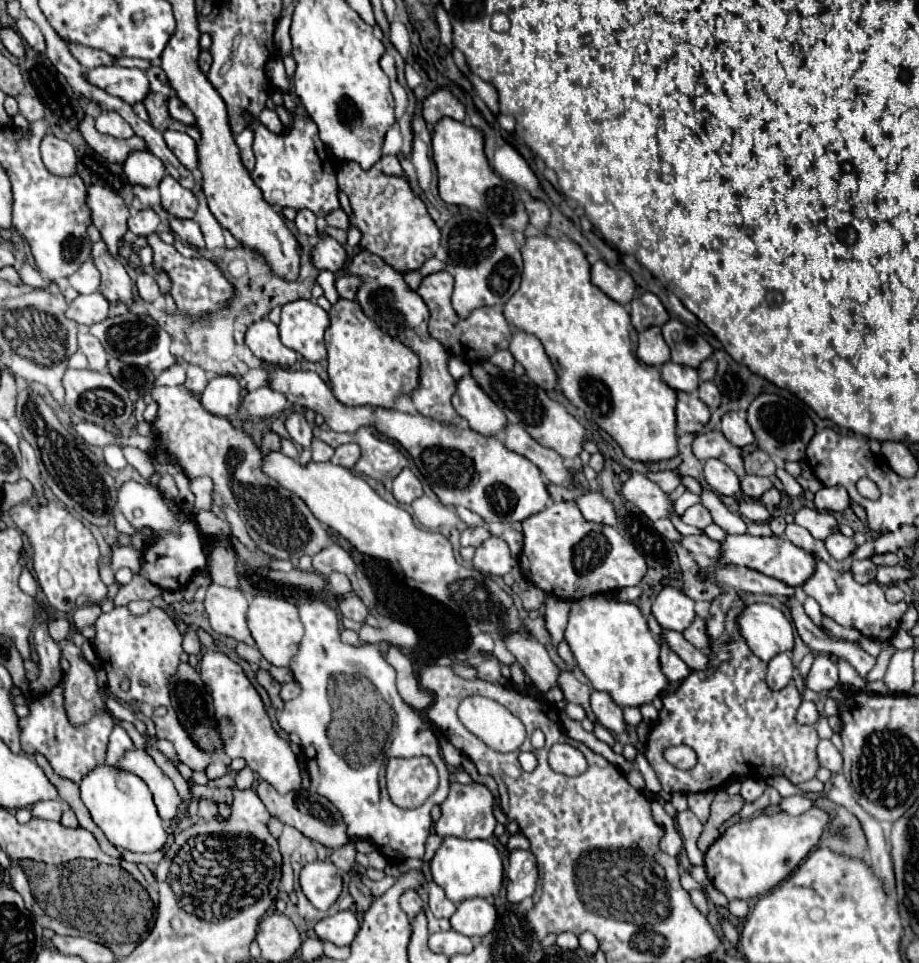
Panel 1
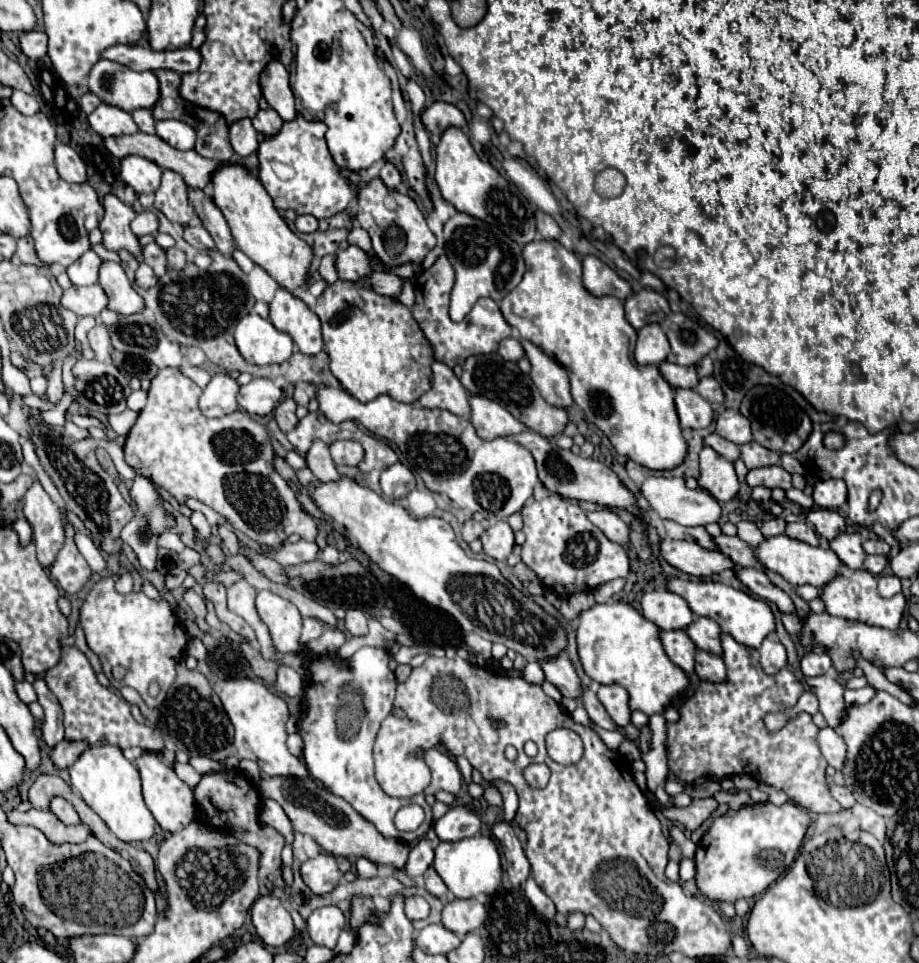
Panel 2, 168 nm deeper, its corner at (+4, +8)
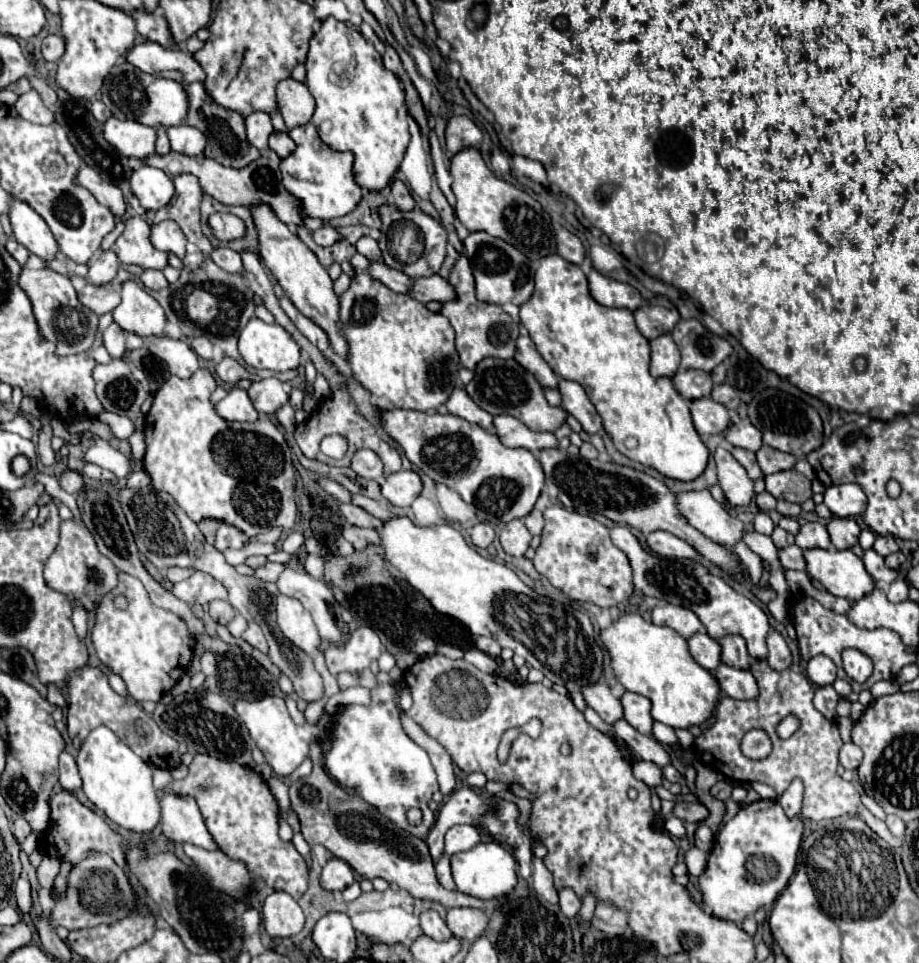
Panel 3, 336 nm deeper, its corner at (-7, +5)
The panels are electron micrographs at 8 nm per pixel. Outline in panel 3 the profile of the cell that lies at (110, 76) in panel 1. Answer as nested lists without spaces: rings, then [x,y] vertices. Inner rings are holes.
[[[129,62],[115,64],[109,72],[109,76],[103,82],[101,88],[101,100],[103,104],[113,112],[115,118],[119,120],[135,120],[145,126],[179,126],[185,122],[189,102],[187,102],[187,92],[185,86],[175,82],[175,80],[165,80],[165,78],[155,78],[151,74],[141,72],[139,68],[131,66]]]

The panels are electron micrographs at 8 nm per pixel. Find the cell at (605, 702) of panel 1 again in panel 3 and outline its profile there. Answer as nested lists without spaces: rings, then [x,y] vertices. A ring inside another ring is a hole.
[[[625,692],[625,696],[621,698],[621,704],[625,710],[625,720],[641,734],[651,736],[651,728],[655,722],[651,718],[651,700],[635,692]]]

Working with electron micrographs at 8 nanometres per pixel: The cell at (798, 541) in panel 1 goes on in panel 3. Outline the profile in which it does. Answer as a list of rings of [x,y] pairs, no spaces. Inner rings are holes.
[[[807,522],[801,526],[799,534],[795,536],[795,544],[803,550],[811,550],[811,548],[831,548],[831,540],[829,540],[829,532],[825,528],[825,524],[821,522]]]

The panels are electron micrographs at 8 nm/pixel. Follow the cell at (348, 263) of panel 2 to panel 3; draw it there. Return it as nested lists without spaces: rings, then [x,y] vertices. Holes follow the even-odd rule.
[[[373,262],[369,266],[369,272],[375,280],[383,282],[385,286],[389,286],[391,290],[395,292],[401,292],[401,294],[407,294],[413,286],[413,280],[405,274],[405,272],[399,272],[399,270],[393,270],[389,266],[385,266],[383,262]]]

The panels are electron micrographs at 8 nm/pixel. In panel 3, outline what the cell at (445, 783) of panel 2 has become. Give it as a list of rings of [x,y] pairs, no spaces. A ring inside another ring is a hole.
[[[379,672],[377,680],[379,688],[371,690],[373,700],[369,706],[351,704],[337,712],[337,722],[331,732],[331,750],[325,754],[325,768],[341,786],[355,788],[365,802],[373,804],[399,828],[423,838],[435,822],[435,816],[427,806],[431,794],[439,790],[435,770],[427,752],[403,732],[399,712],[393,702],[395,682],[387,672]],[[411,808],[419,808],[423,814],[423,822],[417,826],[407,822],[407,810]]]

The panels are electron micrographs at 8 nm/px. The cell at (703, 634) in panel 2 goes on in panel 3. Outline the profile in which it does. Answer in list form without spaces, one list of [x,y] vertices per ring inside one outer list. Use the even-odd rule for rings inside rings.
[[[727,636],[727,638],[721,638],[719,644],[723,646],[723,654],[721,654],[723,664],[733,666],[733,668],[741,668],[741,670],[749,670],[751,656],[747,654],[747,646],[745,646],[743,638]]]

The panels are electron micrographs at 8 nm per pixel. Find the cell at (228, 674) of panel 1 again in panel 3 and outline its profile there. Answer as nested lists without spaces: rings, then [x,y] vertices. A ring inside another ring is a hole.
[[[265,696],[261,700],[239,700],[235,704],[235,712],[243,718],[251,738],[257,742],[257,746],[261,748],[261,752],[265,754],[265,760],[271,764],[273,772],[281,778],[289,776],[291,772],[295,772],[295,768],[301,766],[301,762],[309,756],[309,742],[313,738],[313,734],[319,734],[317,726],[299,726],[291,720],[285,700],[283,698],[275,698],[275,696]]]

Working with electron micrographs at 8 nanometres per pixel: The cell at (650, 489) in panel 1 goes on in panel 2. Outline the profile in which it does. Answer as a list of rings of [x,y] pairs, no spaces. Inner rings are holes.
[[[646,477],[644,483],[640,485],[642,495],[646,497],[646,501],[650,503],[650,507],[662,517],[662,519],[670,519],[676,521],[680,525],[686,527],[694,527],[694,525],[706,525],[706,523],[716,523],[720,519],[720,505],[718,501],[704,489],[688,489],[684,485],[684,479],[678,477]]]

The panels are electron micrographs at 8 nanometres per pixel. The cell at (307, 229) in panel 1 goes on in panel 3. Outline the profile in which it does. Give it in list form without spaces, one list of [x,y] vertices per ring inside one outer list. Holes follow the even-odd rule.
[[[325,224],[321,230],[315,230],[315,232],[313,232],[313,238],[315,238],[315,242],[317,242],[319,246],[333,246],[335,242],[339,242],[341,234],[339,234],[333,226]]]

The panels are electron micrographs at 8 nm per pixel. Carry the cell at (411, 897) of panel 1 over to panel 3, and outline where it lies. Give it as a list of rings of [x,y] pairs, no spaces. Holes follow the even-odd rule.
[[[427,910],[421,914],[421,930],[423,930],[423,934],[427,934],[429,938],[433,938],[437,942],[445,942],[445,940],[453,938],[451,930],[447,928],[447,924],[439,918],[439,914],[435,910]]]

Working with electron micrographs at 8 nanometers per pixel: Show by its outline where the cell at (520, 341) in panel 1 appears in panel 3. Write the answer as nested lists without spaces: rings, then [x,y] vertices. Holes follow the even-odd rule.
[[[561,380],[559,382],[559,392],[563,396],[563,410],[573,414],[581,422],[581,426],[587,434],[597,434],[597,432],[603,430],[603,420],[597,414],[591,400],[587,398],[583,386],[579,386],[577,382]]]

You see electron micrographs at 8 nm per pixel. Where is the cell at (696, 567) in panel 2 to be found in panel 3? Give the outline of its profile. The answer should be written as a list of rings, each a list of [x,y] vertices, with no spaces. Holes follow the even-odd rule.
[[[651,532],[645,536],[645,542],[653,552],[665,558],[695,558],[697,556],[697,552],[687,542],[683,542],[681,538],[669,532]]]

